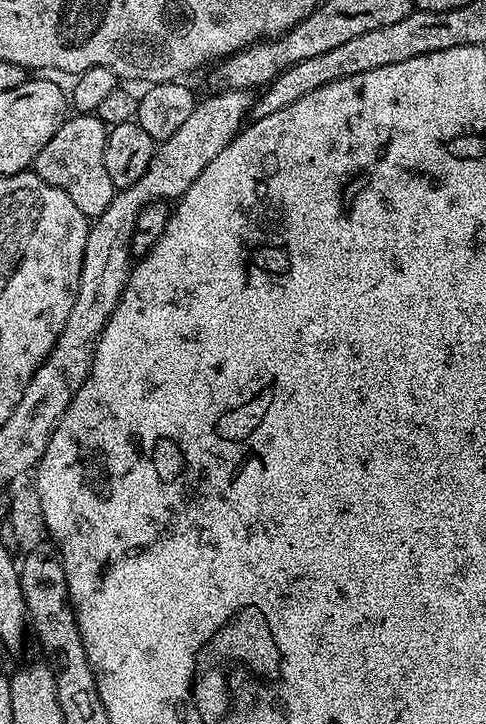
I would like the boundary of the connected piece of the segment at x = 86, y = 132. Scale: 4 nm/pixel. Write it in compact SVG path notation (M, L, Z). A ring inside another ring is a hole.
M72 114L64 121L64 125L42 146L36 155L34 171L37 176L50 186L62 190L78 210L89 218L104 213L116 196L117 188L110 182L110 174L106 171L106 138L108 128L103 120L95 114Z

